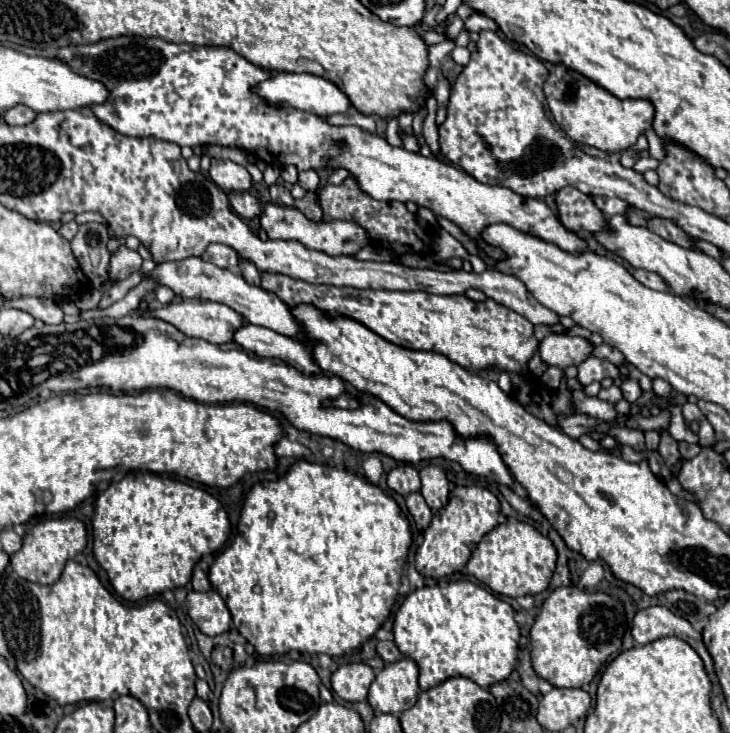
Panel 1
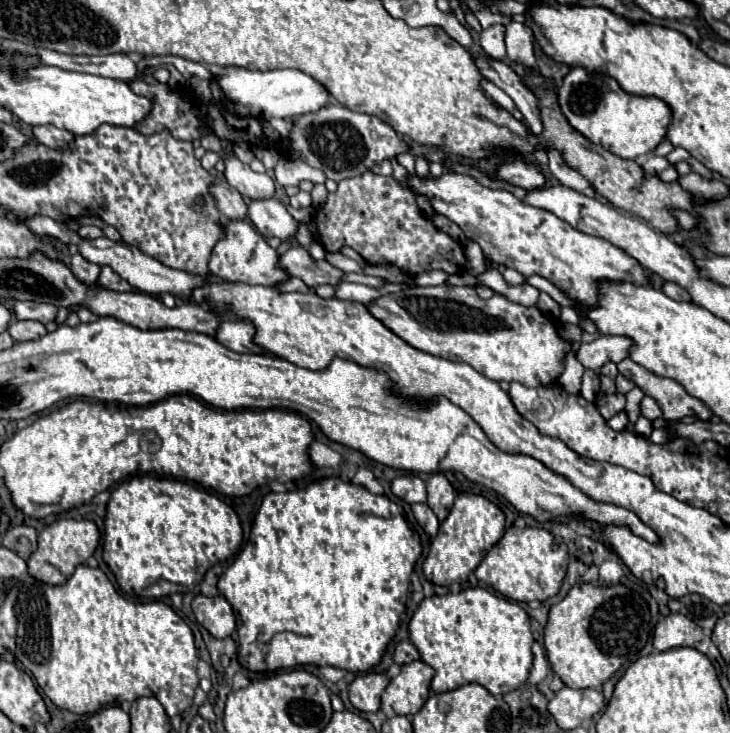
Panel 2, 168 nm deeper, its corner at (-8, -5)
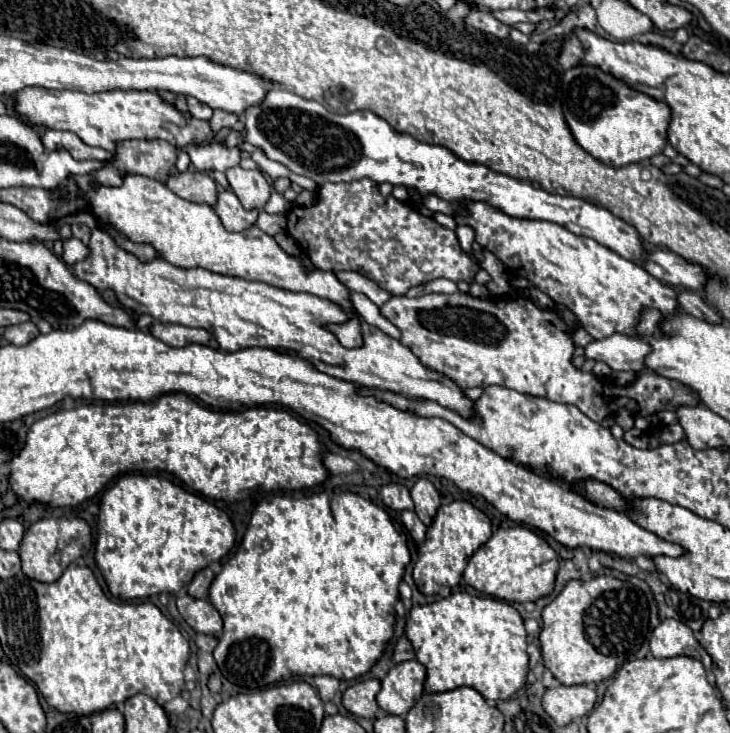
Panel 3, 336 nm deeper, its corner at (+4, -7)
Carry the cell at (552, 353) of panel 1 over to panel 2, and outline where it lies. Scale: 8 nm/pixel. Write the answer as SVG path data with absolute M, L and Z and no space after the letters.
M600 335L598 339L590 343L582 343L578 349L578 361L586 369L600 371L600 367L608 361L620 363L622 359L628 357L632 347L632 339L624 335Z

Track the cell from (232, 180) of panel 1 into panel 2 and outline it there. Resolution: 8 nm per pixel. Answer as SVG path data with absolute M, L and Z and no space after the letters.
M222 139L222 147L224 147L224 163L226 163L226 181L238 189L242 193L242 197L248 199L268 199L274 197L274 179L268 173L256 173L250 169L250 165L244 165L242 161L238 161L236 157L230 155L232 143Z

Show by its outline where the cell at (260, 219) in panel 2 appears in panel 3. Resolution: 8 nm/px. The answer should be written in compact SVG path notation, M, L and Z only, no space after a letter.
M222 189L218 193L218 203L214 207L214 211L218 213L218 217L222 219L224 227L230 229L230 231L244 231L244 229L250 229L256 219L258 219L258 209L244 209L238 201L238 197L228 191L228 189Z

